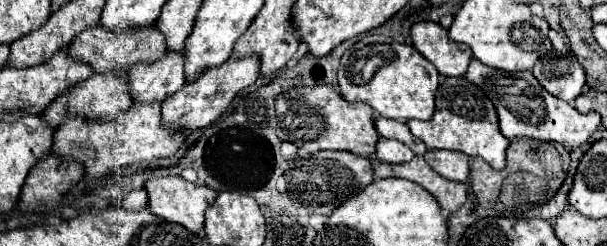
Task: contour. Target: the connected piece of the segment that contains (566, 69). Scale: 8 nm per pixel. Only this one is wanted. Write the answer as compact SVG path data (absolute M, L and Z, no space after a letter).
M549 51L533 65L531 71L551 95L567 103L575 101L575 97L583 93L585 73L573 53L561 55L557 51Z

